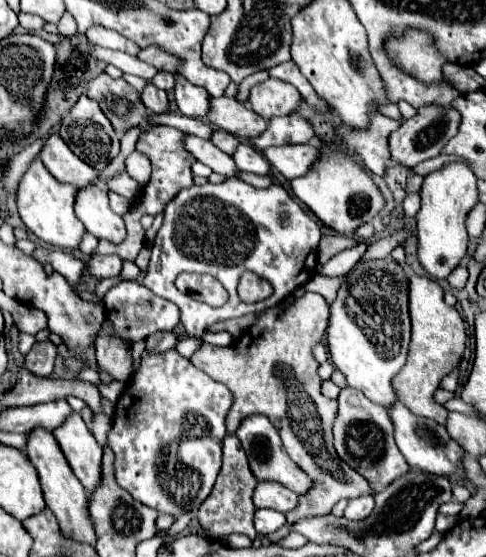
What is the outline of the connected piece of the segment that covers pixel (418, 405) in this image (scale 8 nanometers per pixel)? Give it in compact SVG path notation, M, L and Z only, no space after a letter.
M409 275L409 315L413 339L405 367L393 377L393 387L399 395L399 401L407 405L415 415L423 415L445 425L447 409L439 405L433 395L441 379L451 373L463 355L465 325L455 307L449 307L443 301L443 289L437 285L437 281L419 275Z

